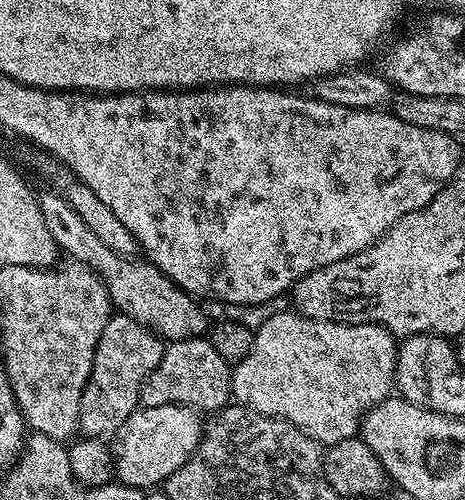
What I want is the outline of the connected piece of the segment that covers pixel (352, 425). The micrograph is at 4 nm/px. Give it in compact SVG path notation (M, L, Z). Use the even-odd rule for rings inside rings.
M296 311L288 312L273 313L261 326L256 326L251 351L241 361L236 362L231 369L232 400L236 404L251 408L256 413L262 413L268 417L284 417L296 429L302 429L307 436L315 438L318 443L325 447L339 443L343 439L351 439L358 436L365 414L394 392L398 338L394 337L383 325L347 325L344 321L316 321L310 317L302 317Z

